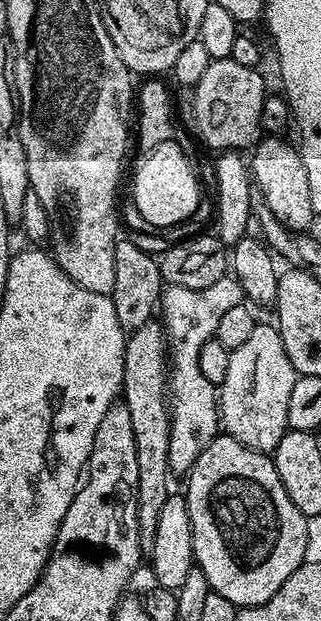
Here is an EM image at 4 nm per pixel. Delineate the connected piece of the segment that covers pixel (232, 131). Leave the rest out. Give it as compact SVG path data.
M211 59L204 77L192 89L194 95L194 123L198 126L198 135L214 150L214 153L223 151L245 152L253 148L258 140L263 138L264 132L260 121L260 109L264 109L264 101L268 94L266 83L262 80L261 70L236 65L236 61L229 59Z

